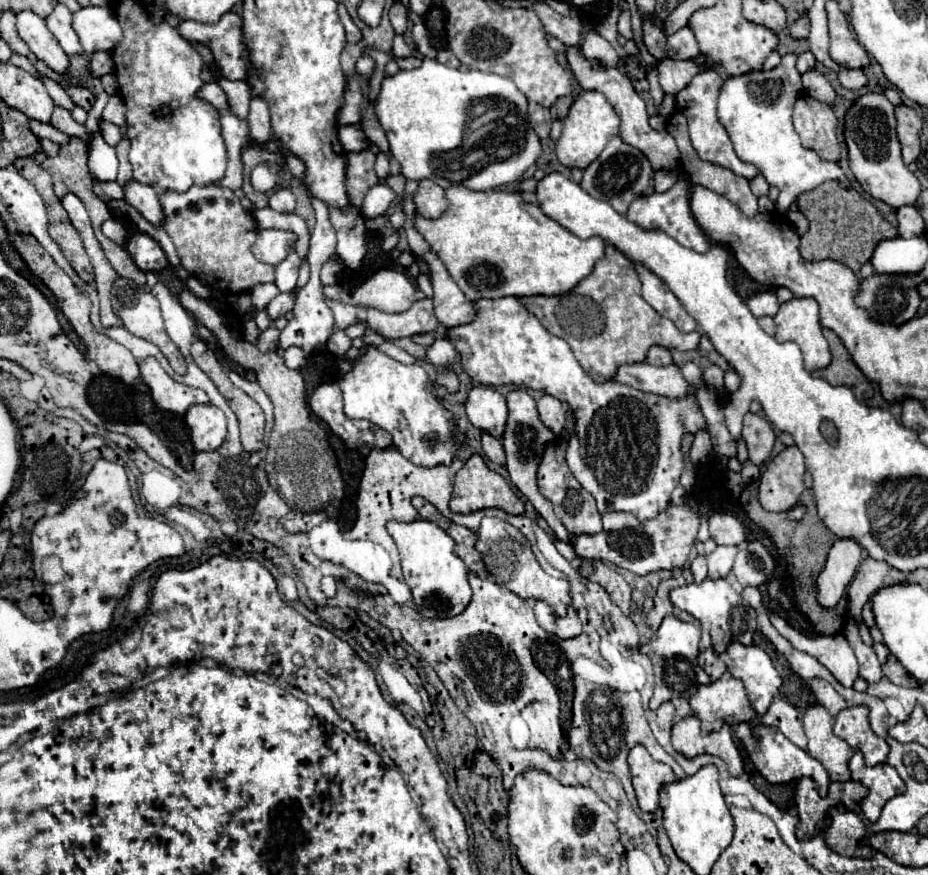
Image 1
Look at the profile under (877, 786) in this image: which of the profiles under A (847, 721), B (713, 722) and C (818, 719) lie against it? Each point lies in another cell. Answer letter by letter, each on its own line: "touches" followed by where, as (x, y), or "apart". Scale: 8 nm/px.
A: touches (865, 761)
B: apart
C: touches (848, 764)

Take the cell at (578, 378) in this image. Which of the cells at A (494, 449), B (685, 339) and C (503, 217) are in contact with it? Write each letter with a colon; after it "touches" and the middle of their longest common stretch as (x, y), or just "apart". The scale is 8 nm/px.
A: apart
B: touches (563, 340)
C: touches (497, 298)

